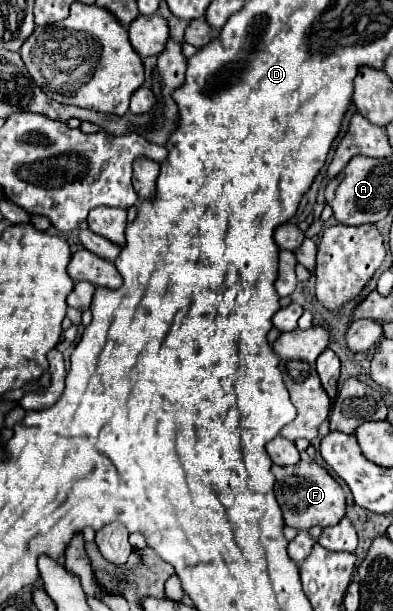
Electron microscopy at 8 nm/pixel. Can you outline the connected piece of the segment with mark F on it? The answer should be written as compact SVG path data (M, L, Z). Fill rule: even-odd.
M296 463L290 467L272 465L272 473L276 475L276 499L280 503L280 509L284 513L284 521L288 527L294 527L298 531L310 529L314 525L330 527L336 525L344 513L346 513L346 499L342 487L330 477L330 473L320 467L318 463Z

